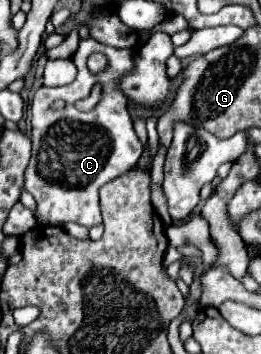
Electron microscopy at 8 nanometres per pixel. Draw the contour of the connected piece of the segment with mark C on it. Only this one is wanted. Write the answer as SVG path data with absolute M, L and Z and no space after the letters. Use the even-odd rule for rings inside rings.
M92 38L80 40L80 46L72 56L72 62L78 68L76 80L72 84L58 86L58 88L44 88L42 86L40 90L36 90L36 94L32 98L32 106L30 106L30 112L32 112L32 122L30 122L32 124L32 158L30 158L30 164L24 172L24 182L26 182L24 188L36 200L36 218L40 224L62 226L66 222L76 222L76 224L82 224L86 228L100 224L102 216L100 216L100 206L98 206L98 188L102 184L122 176L124 172L128 172L138 162L138 158L142 156L142 144L140 144L140 140L132 128L132 120L128 114L128 102L122 96L122 92L116 88L118 76L130 72L134 66L132 54L134 54L132 50L118 50L112 46L102 46L100 42L96 42ZM92 52L102 52L110 60L110 68L106 68L106 72L102 72L102 76L94 76L86 68L86 58ZM86 80L102 80L104 94L102 94L100 104L94 110L80 112L74 108L76 100L72 100L72 96L80 96L80 90L86 90ZM56 100L64 102L64 110L52 110L52 104Z

